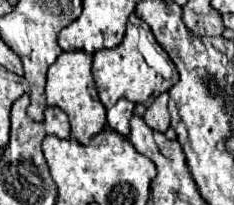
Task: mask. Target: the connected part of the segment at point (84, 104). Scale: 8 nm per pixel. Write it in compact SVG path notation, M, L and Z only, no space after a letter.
M64 51L50 67L46 75L46 103L60 107L68 113L72 125L72 137L82 145L88 145L90 137L106 127L106 109L98 99L98 91L92 79L92 57L84 51Z

